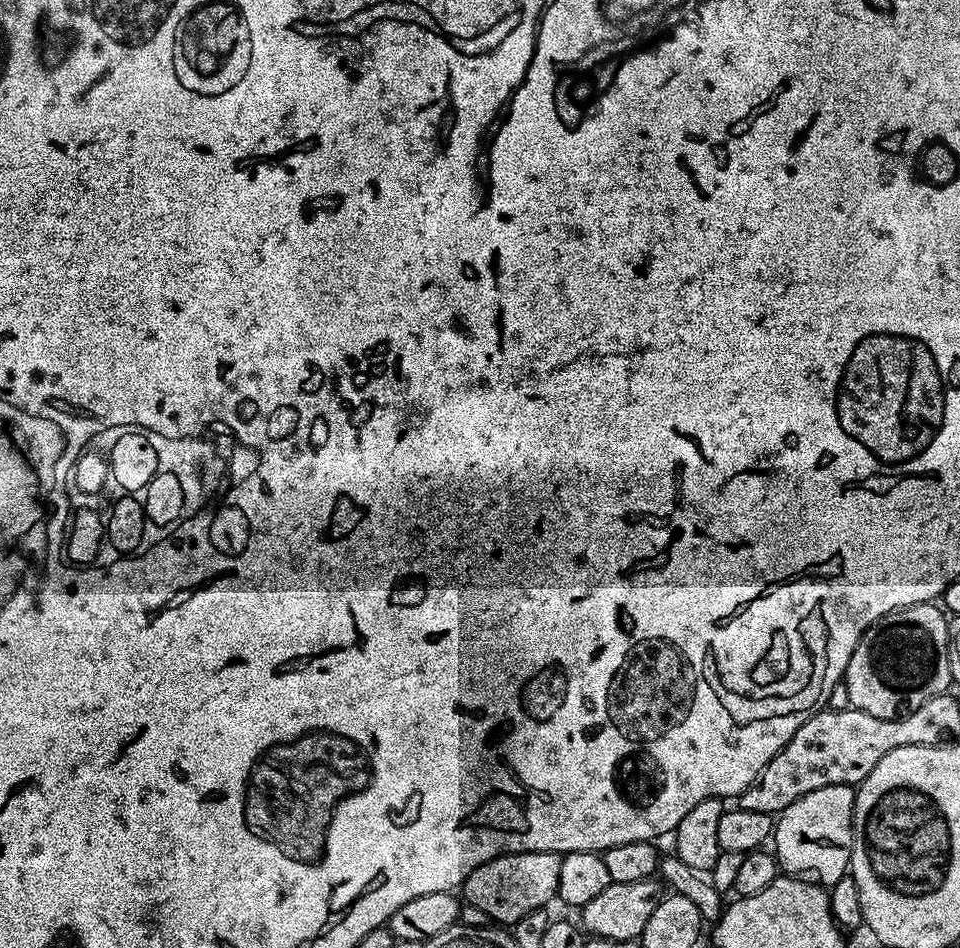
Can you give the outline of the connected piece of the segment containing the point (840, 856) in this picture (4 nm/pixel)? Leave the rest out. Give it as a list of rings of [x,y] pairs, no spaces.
[[[839,784],[810,790],[810,794],[786,806],[774,824],[774,855],[779,867],[788,874],[807,874],[824,886],[838,883],[849,871],[852,862],[855,805],[856,788],[851,784]]]

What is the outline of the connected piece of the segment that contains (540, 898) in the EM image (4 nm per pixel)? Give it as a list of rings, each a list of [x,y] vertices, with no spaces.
[[[510,852],[478,866],[464,879],[463,899],[478,906],[489,921],[500,926],[513,926],[526,915],[551,905],[558,890],[559,852]]]

